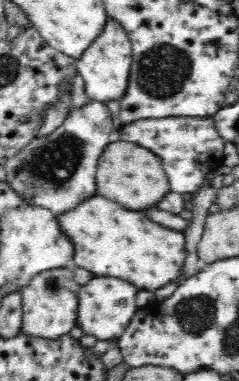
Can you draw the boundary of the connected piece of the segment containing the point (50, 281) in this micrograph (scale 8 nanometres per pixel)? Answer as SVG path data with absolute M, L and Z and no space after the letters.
M61 266L36 274L20 290L23 301L22 331L43 338L57 338L67 334L77 326L80 288L80 284L74 281L74 272L70 267Z

